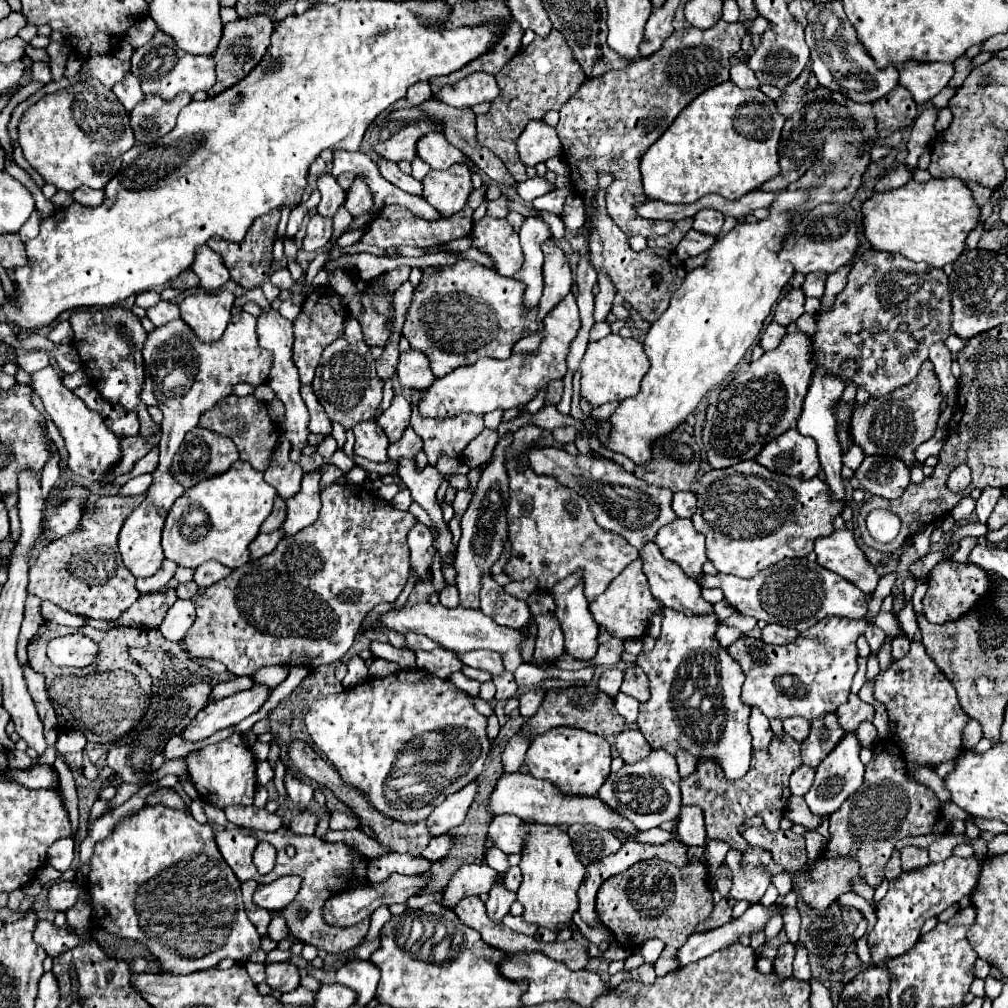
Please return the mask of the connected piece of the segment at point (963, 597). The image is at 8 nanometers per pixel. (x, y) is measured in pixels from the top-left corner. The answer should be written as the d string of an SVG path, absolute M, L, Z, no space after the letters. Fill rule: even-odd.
M943 559L937 567L933 567L933 571L927 577L927 585L929 585L929 589L923 597L923 613L931 623L945 623L945 621L961 617L991 589L987 571L983 571L981 567L971 565L971 563L967 563L967 565L951 563L947 559Z

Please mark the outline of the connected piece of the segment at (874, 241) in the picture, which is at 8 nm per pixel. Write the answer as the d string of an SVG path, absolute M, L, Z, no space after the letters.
M929 179L927 183L909 181L903 187L877 193L863 203L863 233L877 251L899 253L911 261L925 261L933 267L943 267L955 261L965 247L965 237L979 223L979 207L973 201L969 187L961 179Z

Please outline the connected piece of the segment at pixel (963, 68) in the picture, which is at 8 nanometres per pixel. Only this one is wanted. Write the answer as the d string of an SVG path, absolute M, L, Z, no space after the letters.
M959 57L957 61L953 61L953 67L955 67L955 77L949 81L949 87L959 89L961 83L965 81L965 77L967 77L969 71L971 71L971 61L969 61L967 57Z

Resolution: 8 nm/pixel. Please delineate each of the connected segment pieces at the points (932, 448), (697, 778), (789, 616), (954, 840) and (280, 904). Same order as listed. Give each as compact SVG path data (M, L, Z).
M937 429L931 439L917 447L914 452L916 459L920 461L922 460L922 462L924 462L927 457L931 455L938 455L946 441L947 434L947 429Z
M785 735L781 741L773 737L771 747L767 751L753 751L747 775L737 781L725 779L721 767L715 761L701 761L693 775L681 779L683 805L697 805L703 809L709 839L725 841L729 843L729 847L739 849L743 853L745 849L751 849L751 845L743 839L743 835L737 829L747 817L759 815L763 819L765 829L769 829L771 833L779 831L779 821L791 797L787 781L799 765L801 765L799 743L793 741L789 735Z
M783 559L753 579L741 579L725 573L715 577L703 575L701 587L719 587L725 593L725 599L743 615L755 617L757 621L793 627L797 631L805 631L829 615L861 619L867 613L865 595L853 583L817 563L809 563L807 559Z
M947 835L947 837L943 837L941 841L931 843L931 847L929 847L929 859L931 859L933 863L935 863L935 861L945 861L945 859L949 859L953 847L959 845L959 843L967 843L967 841L965 841L965 835Z
M297 875L279 877L269 885L259 885L253 895L253 901L263 909L281 911L295 899L299 889L301 889L301 877Z

